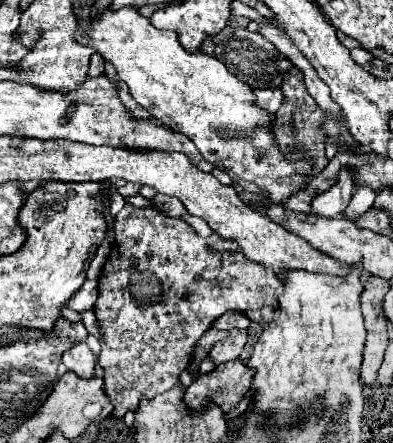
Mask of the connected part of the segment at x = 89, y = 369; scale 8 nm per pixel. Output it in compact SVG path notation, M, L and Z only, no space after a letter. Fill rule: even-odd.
M77 342L75 346L71 346L71 350L65 352L63 364L67 366L67 370L75 372L79 378L91 378L95 374L95 366L97 366L95 356L85 342Z

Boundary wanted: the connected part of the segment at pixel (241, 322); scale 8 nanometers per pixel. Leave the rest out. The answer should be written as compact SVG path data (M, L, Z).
M227 312L223 314L215 324L213 328L217 330L231 330L231 328L249 328L251 322L243 316L243 314L237 314L237 312Z

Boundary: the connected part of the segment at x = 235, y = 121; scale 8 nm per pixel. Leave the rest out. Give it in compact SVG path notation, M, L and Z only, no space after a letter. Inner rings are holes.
M121 8L117 12L105 10L97 20L89 20L89 24L85 22L85 26L81 22L79 28L89 30L85 44L95 48L117 68L117 76L129 86L135 102L153 118L169 124L171 130L190 138L203 154L203 158L211 162L217 170L227 172L237 188L243 188L245 192L269 192L271 200L275 204L281 204L309 182L311 164L303 158L301 152L283 154L279 150L279 146L273 142L271 132L267 130L267 126L271 124L269 112L263 112L253 104L253 90L237 80L233 74L229 74L227 68L219 60L215 60L215 56L207 56L203 52L187 52L179 44L175 32L153 28L149 18L143 18L135 8Z

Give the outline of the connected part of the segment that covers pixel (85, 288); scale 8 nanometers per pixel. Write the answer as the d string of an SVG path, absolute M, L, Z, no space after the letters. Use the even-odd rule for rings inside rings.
M85 280L85 284L81 286L81 290L71 298L69 308L75 312L85 312L85 310L93 310L95 308L95 300L99 296L99 288L97 288L97 280Z

